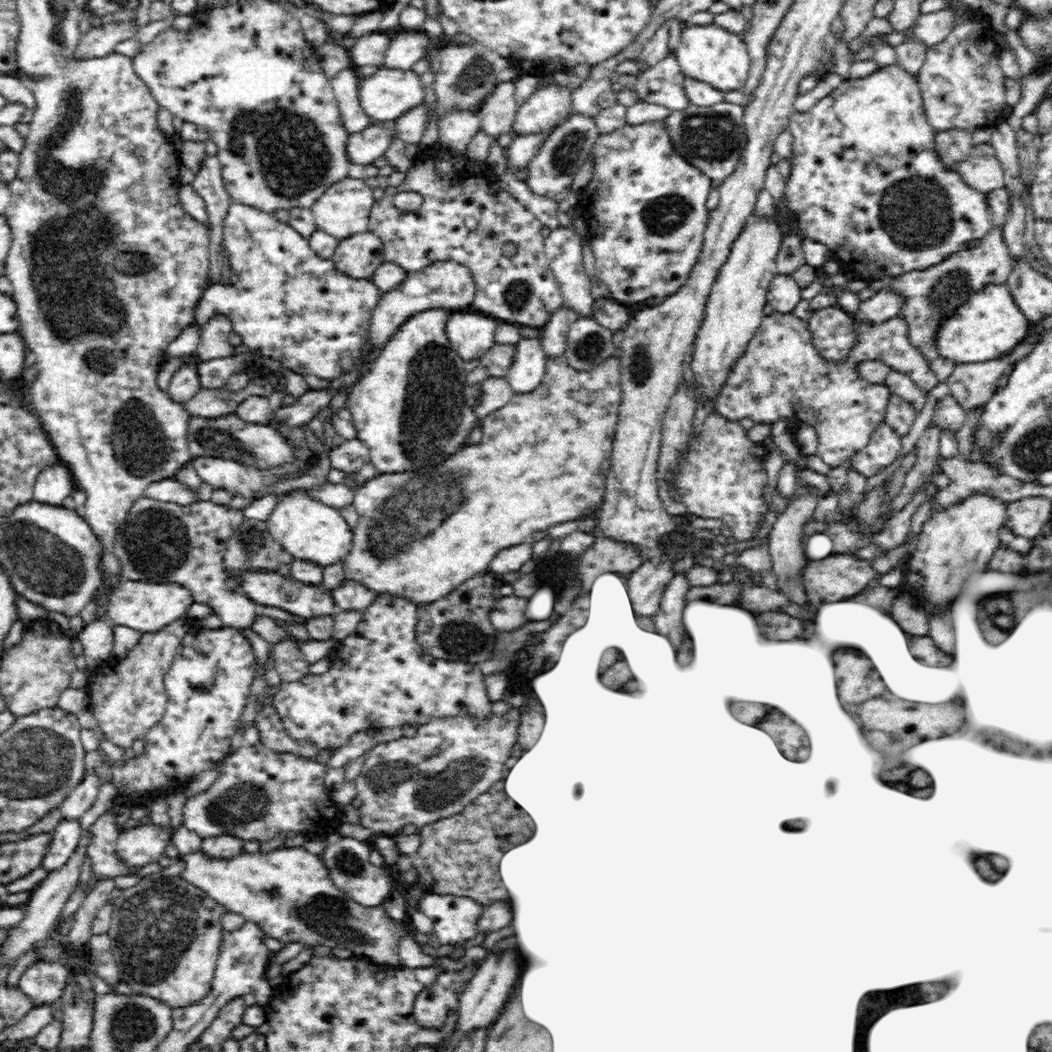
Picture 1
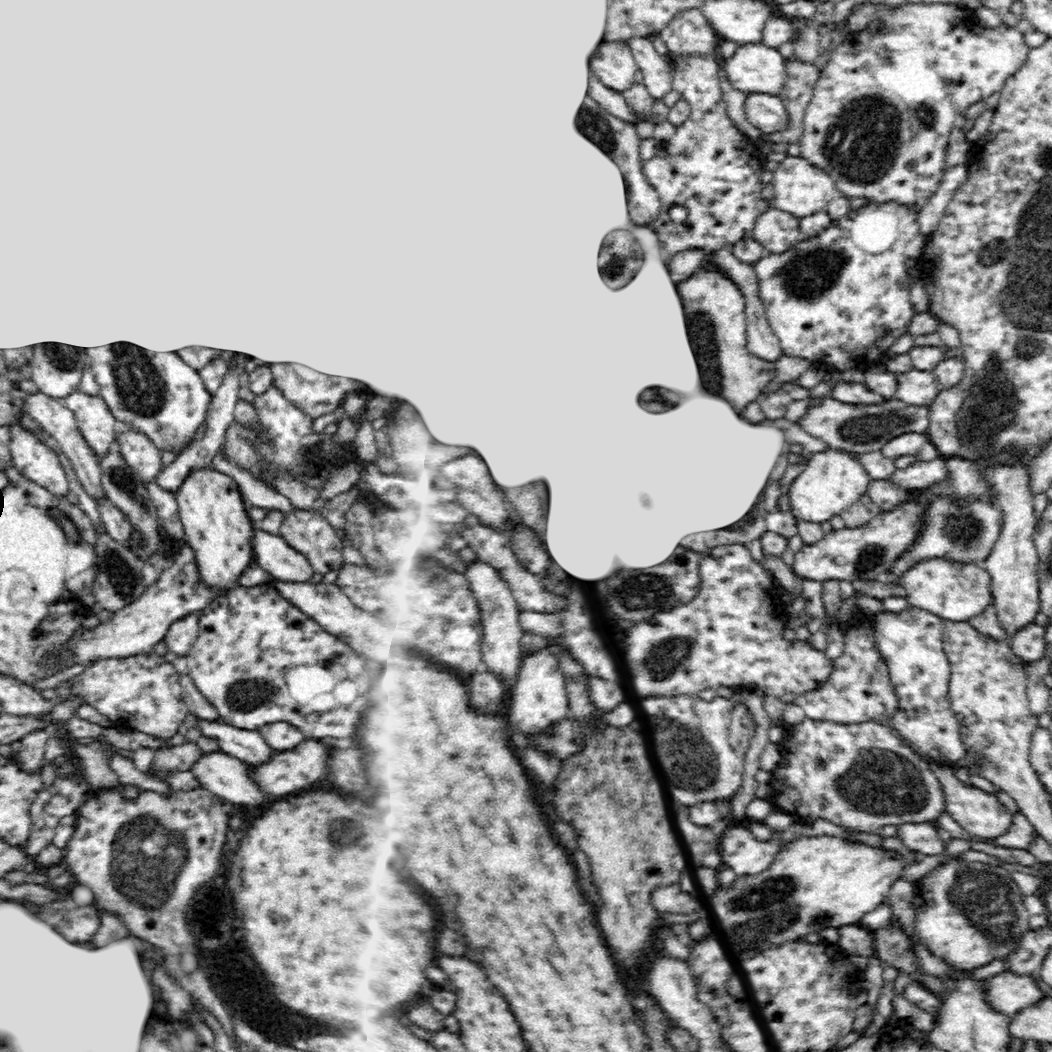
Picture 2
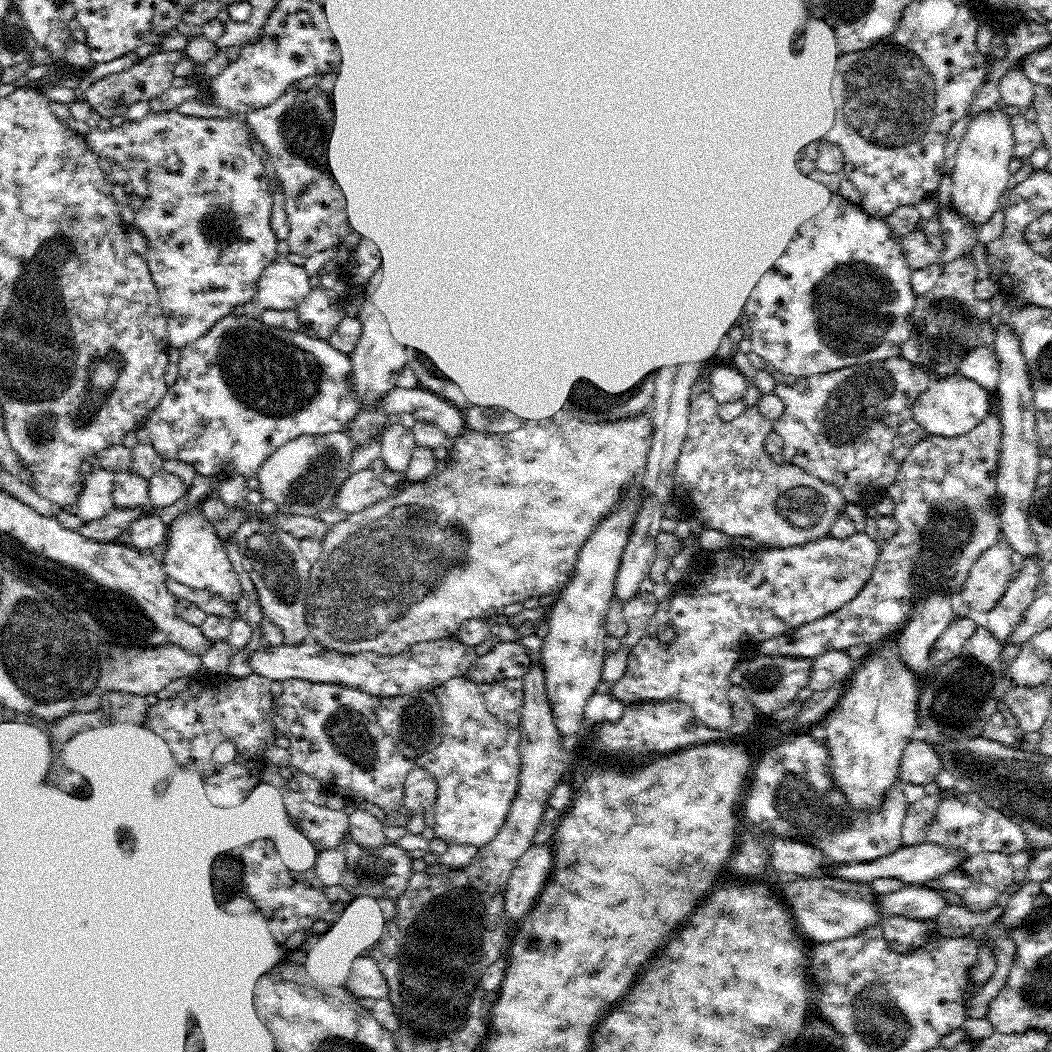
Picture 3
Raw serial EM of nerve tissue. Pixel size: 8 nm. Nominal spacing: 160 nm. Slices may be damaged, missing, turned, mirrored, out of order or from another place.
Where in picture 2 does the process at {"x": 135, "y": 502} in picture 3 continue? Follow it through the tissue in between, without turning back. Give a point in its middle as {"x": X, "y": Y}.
{"x": 917, "y": 386}

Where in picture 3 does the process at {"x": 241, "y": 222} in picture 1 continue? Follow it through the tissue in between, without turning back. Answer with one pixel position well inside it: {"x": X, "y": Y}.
{"x": 242, "y": 389}

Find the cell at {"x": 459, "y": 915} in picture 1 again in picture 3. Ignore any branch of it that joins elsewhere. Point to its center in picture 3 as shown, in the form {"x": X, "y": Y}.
{"x": 362, "y": 977}

